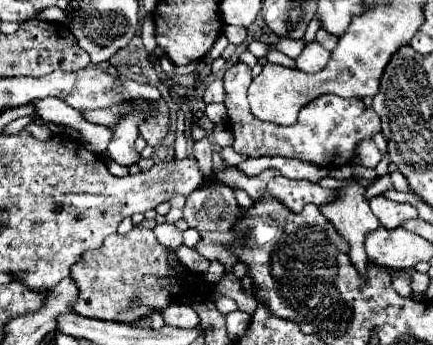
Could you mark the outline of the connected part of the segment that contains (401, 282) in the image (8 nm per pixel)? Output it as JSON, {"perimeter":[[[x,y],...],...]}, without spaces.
{"perimeter":[[[394,275],[394,289],[396,289],[396,293],[398,293],[400,297],[410,297],[410,295],[412,295],[412,291],[410,291],[410,281],[408,281],[408,277],[404,277],[404,275]]]}

